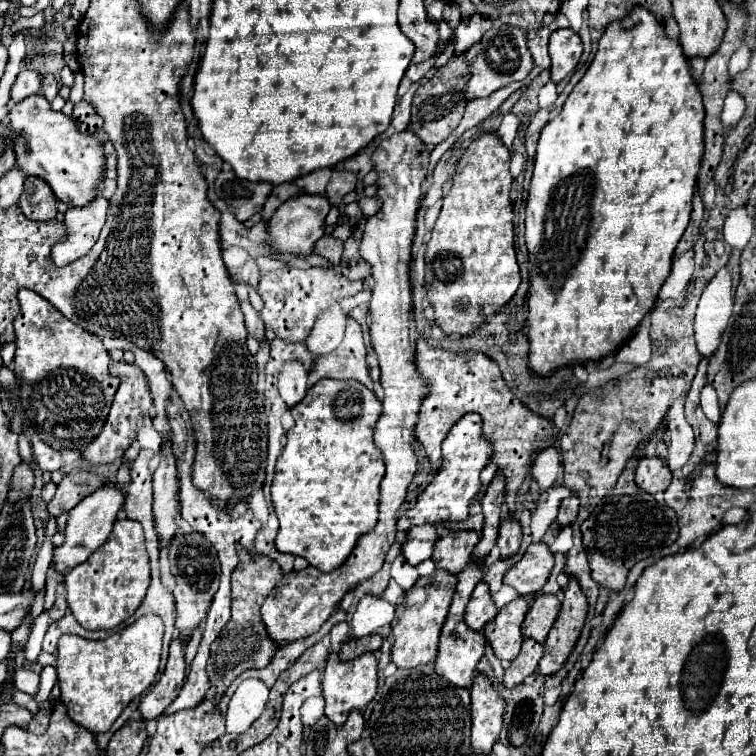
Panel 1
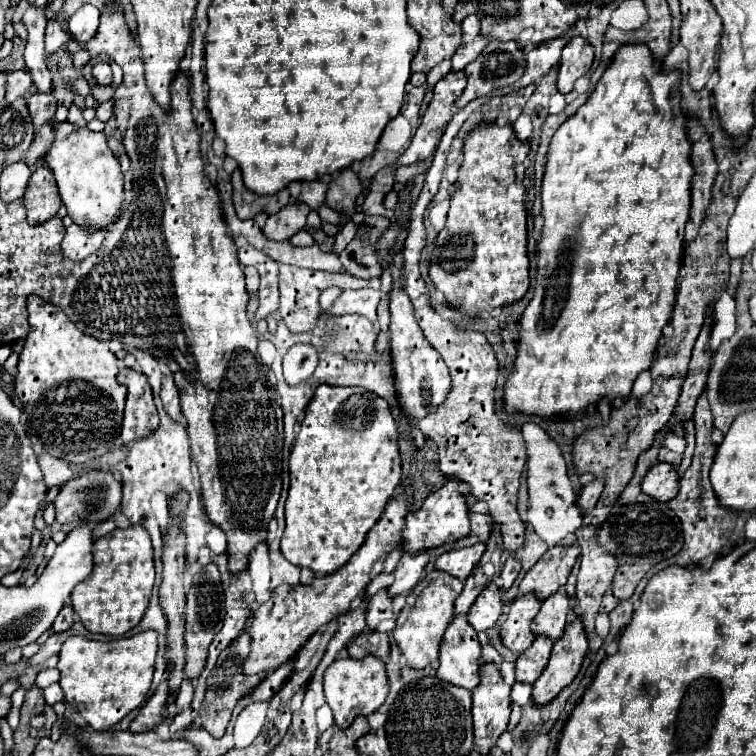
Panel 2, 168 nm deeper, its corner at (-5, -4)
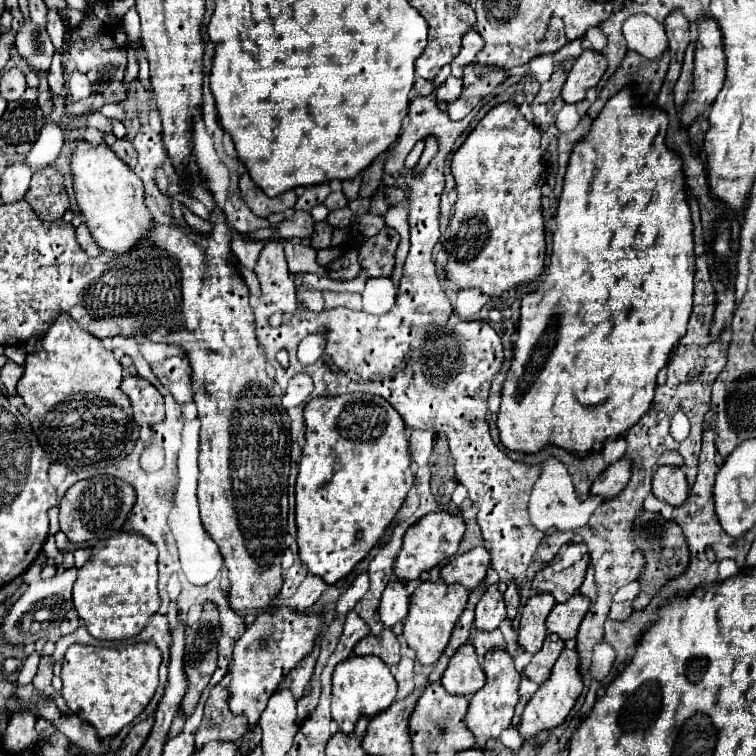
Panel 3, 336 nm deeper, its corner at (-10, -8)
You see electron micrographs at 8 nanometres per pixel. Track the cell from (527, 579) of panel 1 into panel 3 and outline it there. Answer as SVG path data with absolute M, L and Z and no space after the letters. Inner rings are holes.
M585 551L583 559L575 561L573 565L569 565L567 569L553 569L553 563L549 563L545 569L541 569L531 585L535 593L551 593L555 597L557 603L567 601L571 595L575 595L575 591L581 587L583 579L585 579L585 571L589 565L589 551Z

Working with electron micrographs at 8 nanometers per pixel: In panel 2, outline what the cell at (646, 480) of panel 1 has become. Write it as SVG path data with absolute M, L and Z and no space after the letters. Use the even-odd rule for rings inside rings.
M656 463L642 481L642 491L656 501L670 501L678 493L678 473L670 463Z

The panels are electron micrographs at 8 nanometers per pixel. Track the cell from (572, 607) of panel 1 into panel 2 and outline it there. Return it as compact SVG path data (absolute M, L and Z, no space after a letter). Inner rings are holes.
M574 617L564 629L564 635L554 643L552 657L534 683L532 699L542 705L552 701L566 685L572 683L576 673L582 667L582 659L588 651L586 631L582 629L582 619Z

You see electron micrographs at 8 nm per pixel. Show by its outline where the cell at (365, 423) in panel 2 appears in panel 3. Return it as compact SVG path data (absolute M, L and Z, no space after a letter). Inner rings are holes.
M347 393L337 397L315 397L305 405L305 447L297 475L297 545L299 559L309 573L319 575L327 585L347 577L353 567L379 543L385 529L401 509L415 483L411 471L409 443L399 413L379 395Z

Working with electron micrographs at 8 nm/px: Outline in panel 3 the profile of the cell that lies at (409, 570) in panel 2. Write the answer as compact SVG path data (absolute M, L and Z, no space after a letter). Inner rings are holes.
M395 579L383 591L379 611L377 611L379 619L385 627L393 627L407 617L407 609L409 609L407 589L399 579Z

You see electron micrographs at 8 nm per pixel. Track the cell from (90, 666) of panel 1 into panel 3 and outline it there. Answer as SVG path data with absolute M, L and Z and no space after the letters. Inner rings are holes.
M149 643L123 645L117 649L71 645L63 657L61 697L71 713L95 727L99 739L115 737L151 701L159 683L161 651Z

